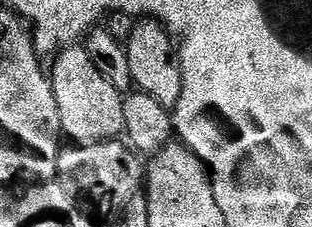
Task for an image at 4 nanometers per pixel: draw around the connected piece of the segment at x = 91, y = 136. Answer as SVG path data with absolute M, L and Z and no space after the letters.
M68 48L54 55L49 77L53 96L57 96L57 112L61 112L61 128L72 143L88 146L94 142L110 142L123 134L124 95L101 72L86 48Z

